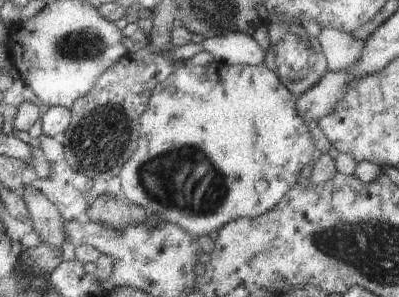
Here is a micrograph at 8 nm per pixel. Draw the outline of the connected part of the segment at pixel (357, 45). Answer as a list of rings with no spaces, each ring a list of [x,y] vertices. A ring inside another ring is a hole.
[[[332,27],[321,28],[316,38],[321,46],[321,53],[325,56],[328,71],[349,69],[359,59],[364,46],[364,41]]]

